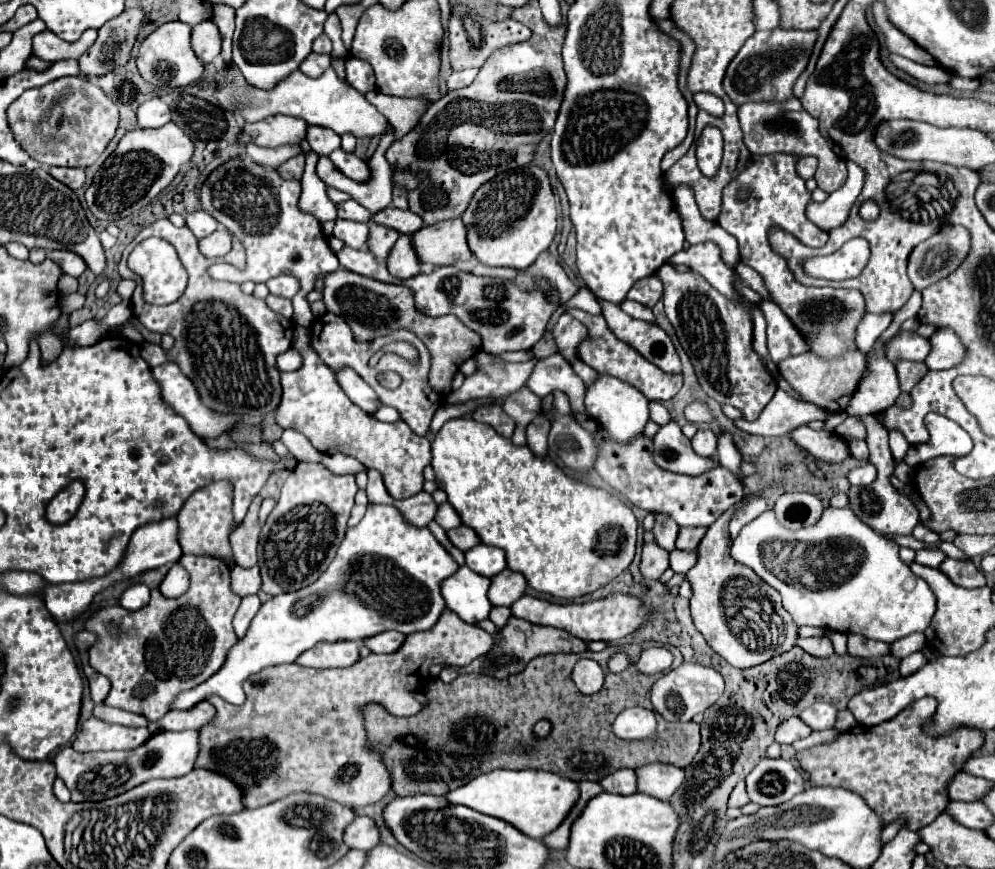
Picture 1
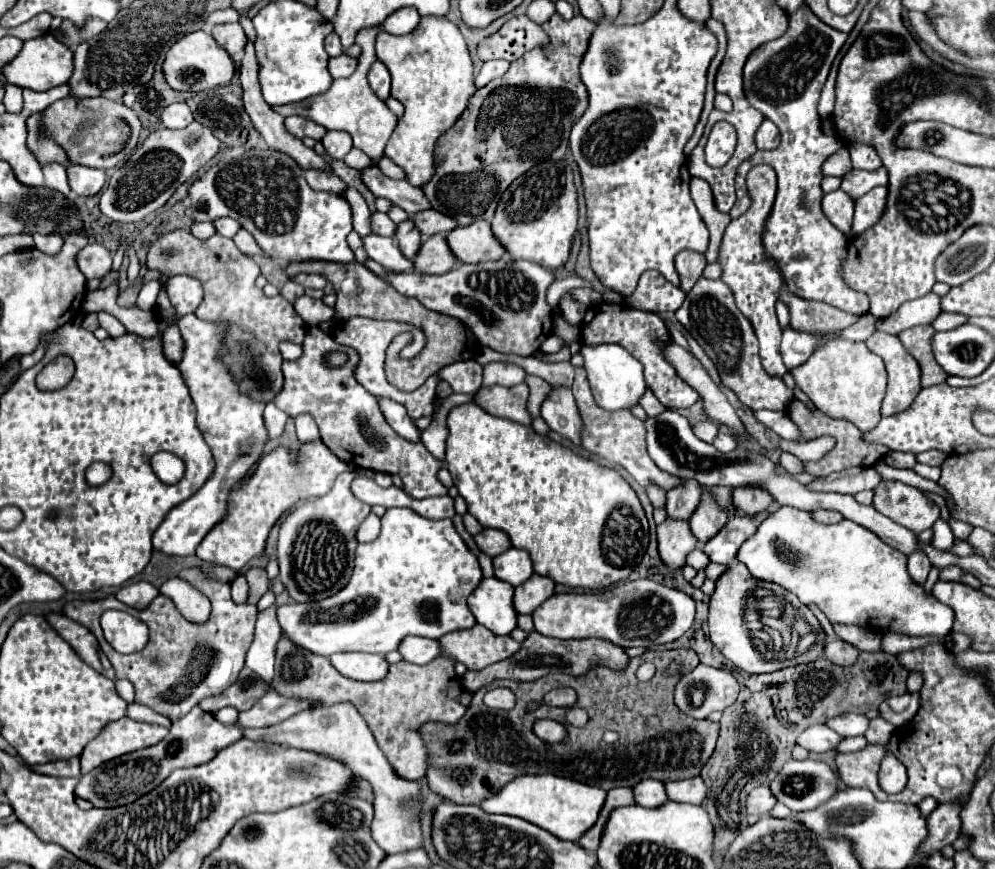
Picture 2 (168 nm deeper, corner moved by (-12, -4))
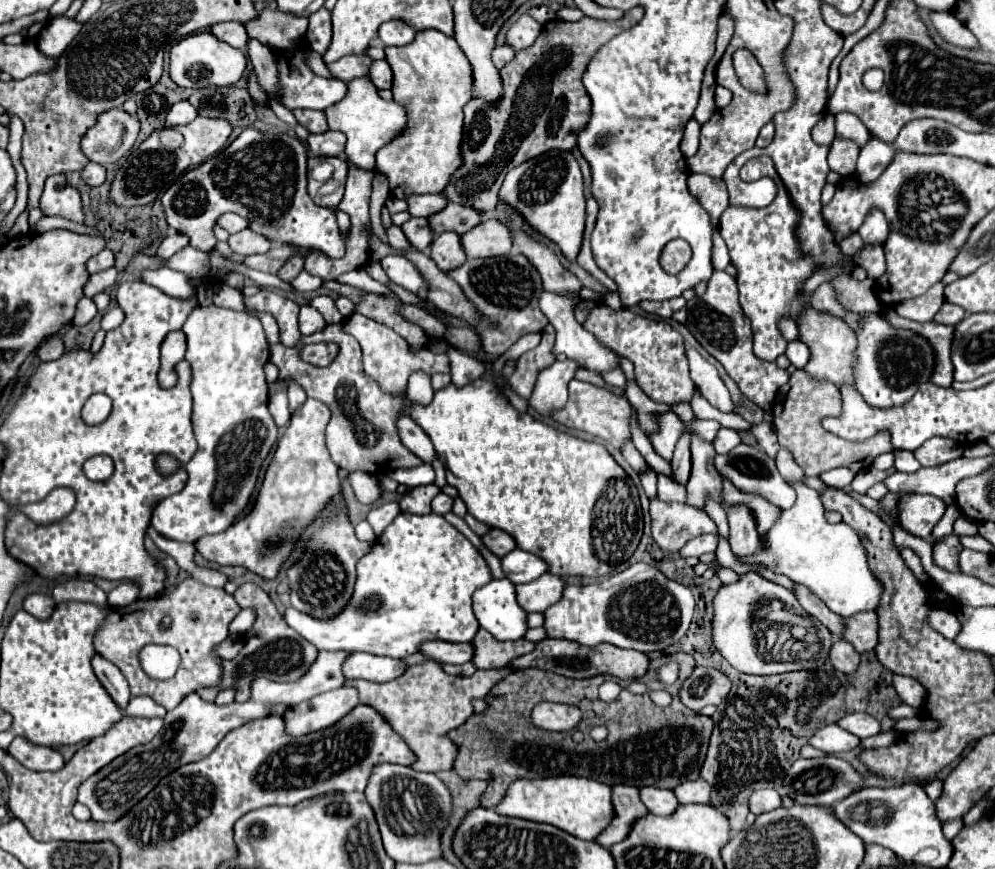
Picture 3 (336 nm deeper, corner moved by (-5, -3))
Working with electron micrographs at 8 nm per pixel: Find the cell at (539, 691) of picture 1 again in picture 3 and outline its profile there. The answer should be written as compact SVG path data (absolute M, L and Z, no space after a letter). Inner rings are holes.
M674 653L674 655L664 655L660 659L652 659L648 673L644 675L644 683L650 689L664 689L662 683L656 681L654 673L662 663L668 661L678 661L680 663L680 683L674 683L670 687L666 687L666 691L672 695L672 703L668 707L658 707L652 703L650 697L638 697L638 695L630 695L624 687L628 685L628 681L618 679L618 685L622 687L622 693L610 701L604 703L598 699L598 687L608 681L610 677L598 675L598 677L590 677L590 679L568 679L550 671L540 671L540 669L522 669L522 671L512 671L510 675L506 675L502 681L498 681L490 695L484 699L486 701L486 711L482 713L474 713L464 725L460 725L458 729L450 731L448 737L458 745L458 757L454 761L454 771L458 777L462 777L464 781L470 779L486 779L488 787L486 791L480 795L480 807L496 807L498 801L502 799L506 787L510 781L514 779L536 779L536 777L554 777L554 775L580 775L580 777L588 777L606 785L634 785L634 787L664 787L664 789L674 789L676 785L680 785L682 781L694 781L700 777L700 767L704 763L706 757L706 749L708 749L708 741L714 729L714 723L710 717L698 715L690 709L686 709L680 701L678 701L678 689L682 685L682 681L692 673L694 669L694 659L688 653ZM542 701L556 701L556 703L566 703L566 705L576 705L584 715L582 721L578 725L580 731L586 733L586 739L582 743L574 743L572 741L572 733L554 733L554 731L544 731L538 729L536 725L530 725L530 713L534 709L534 705L542 703ZM596 725L606 725L608 727L608 737L600 743L592 741L588 737L590 729ZM500 759L508 759L510 761L510 777L504 775L506 769L502 769L504 765L498 761Z

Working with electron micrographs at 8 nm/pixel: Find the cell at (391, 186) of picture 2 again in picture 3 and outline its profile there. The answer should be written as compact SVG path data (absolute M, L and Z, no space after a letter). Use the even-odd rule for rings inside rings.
M408 195L408 213L412 217L430 217L432 213L446 207L446 199L442 195Z

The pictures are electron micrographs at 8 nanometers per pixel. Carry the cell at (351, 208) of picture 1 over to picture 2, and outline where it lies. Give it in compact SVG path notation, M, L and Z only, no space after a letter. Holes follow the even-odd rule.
M375 212L371 216L371 226L373 226L375 234L389 236L389 238L393 238L393 234L397 230L397 224L393 224L393 220L387 214L381 214L381 212Z

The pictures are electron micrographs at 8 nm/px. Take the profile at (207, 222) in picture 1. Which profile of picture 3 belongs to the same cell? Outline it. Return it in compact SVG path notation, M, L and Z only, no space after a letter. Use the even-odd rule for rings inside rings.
M224 213L224 215L218 217L216 223L218 223L222 229L226 229L228 233L238 233L238 231L242 231L242 229L248 227L248 223L246 223L242 217L238 217L236 213Z

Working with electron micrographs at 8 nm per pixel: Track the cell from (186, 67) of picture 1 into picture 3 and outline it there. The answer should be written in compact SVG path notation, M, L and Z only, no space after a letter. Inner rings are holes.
M210 31L192 33L176 41L170 49L170 79L178 87L202 89L210 85L234 85L246 69L246 57L242 51L222 43Z

